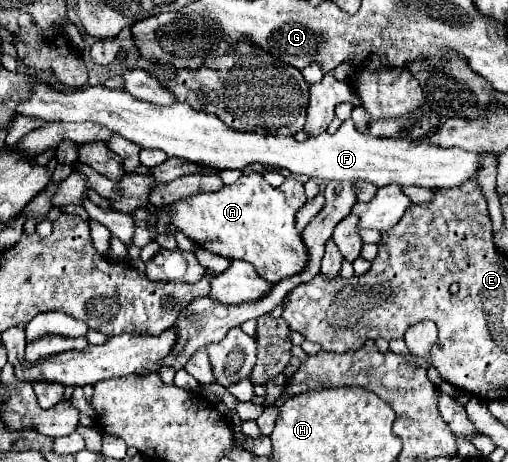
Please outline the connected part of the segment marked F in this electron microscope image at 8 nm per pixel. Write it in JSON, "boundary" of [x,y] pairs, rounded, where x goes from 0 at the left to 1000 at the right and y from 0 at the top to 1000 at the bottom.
{"boundary":[[[69,173],[65,208],[33,229],[33,247],[69,251],[85,260],[167,264],[183,260],[234,294],[266,307],[274,320],[313,320],[329,338],[348,338],[368,351],[411,359],[427,368],[478,368],[490,355],[561,364],[577,377],[600,377],[620,390],[722,390],[738,403],[833,403],[833,407],[900,407],[911,394],[939,385],[947,368],[947,338],[923,325],[864,320],[805,299],[734,299],[699,281],[695,260],[679,260],[659,290],[608,294],[585,307],[577,294],[467,286],[435,264],[423,247],[376,238],[368,225],[309,229],[262,212],[254,199],[215,195],[207,186],[167,190],[124,203],[85,173]]]}

